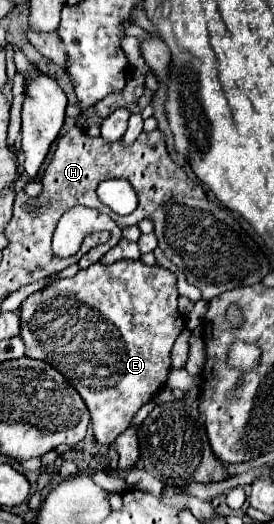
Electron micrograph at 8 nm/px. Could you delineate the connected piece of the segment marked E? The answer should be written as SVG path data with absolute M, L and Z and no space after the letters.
M119 260L113 264L95 262L79 270L73 278L55 280L21 304L25 356L49 362L71 382L91 412L91 428L99 444L113 444L131 426L137 410L165 386L173 342L185 328L185 318L177 310L177 296L177 280L171 270L147 266L141 260Z

